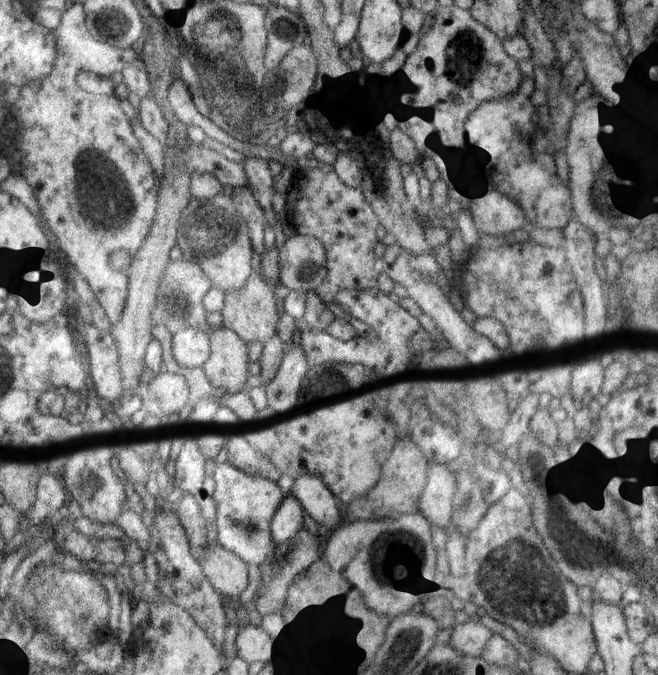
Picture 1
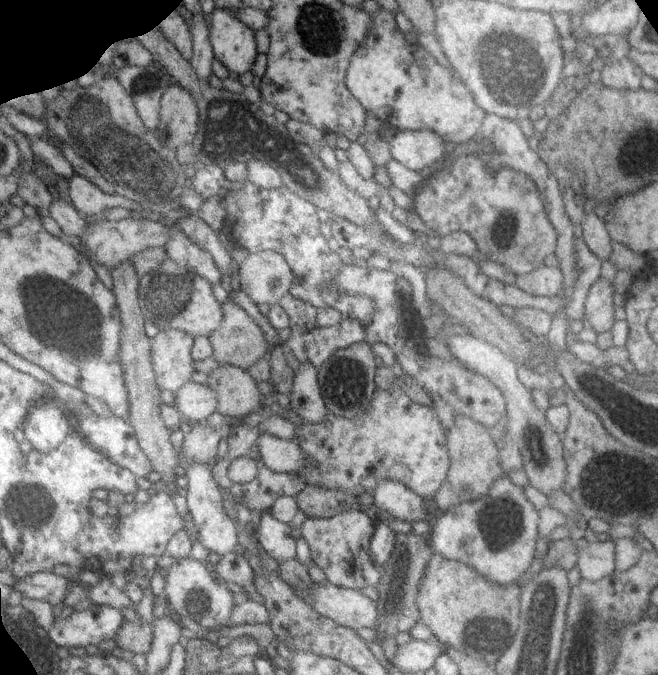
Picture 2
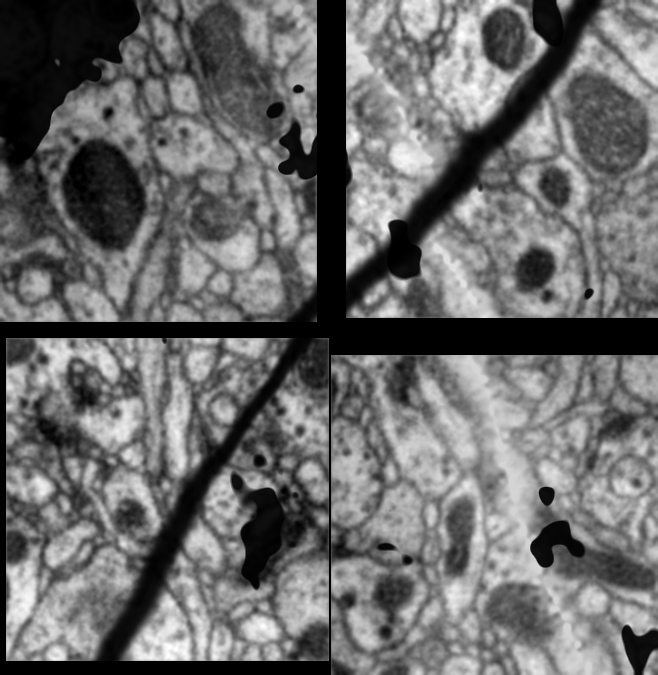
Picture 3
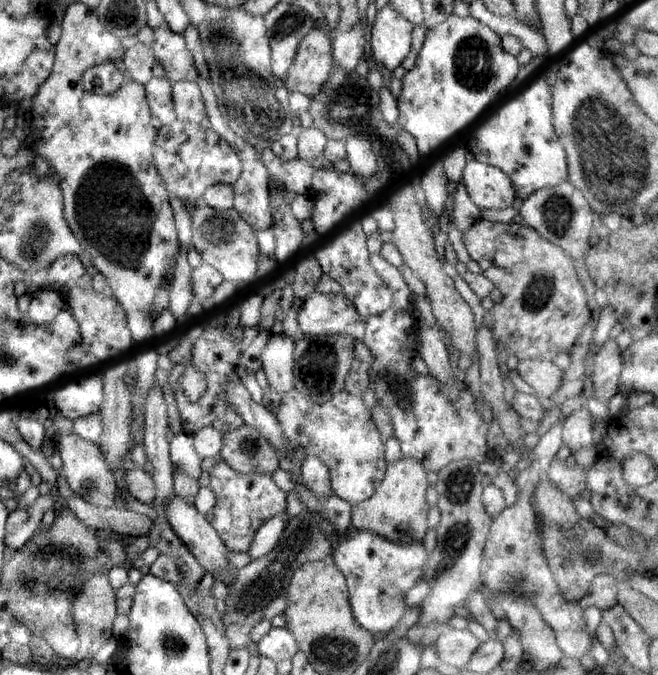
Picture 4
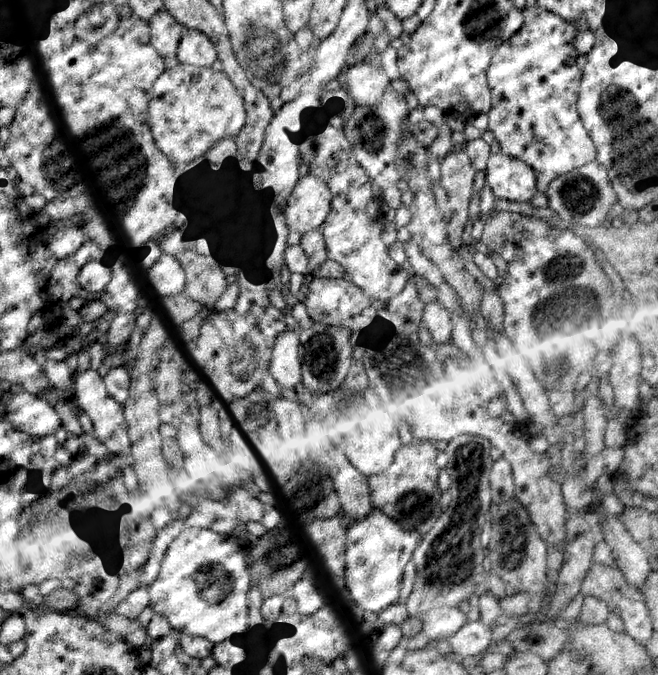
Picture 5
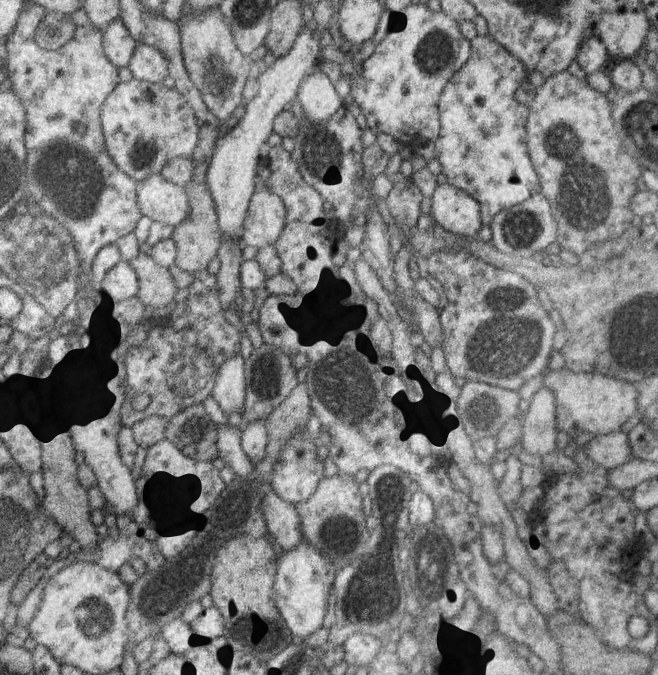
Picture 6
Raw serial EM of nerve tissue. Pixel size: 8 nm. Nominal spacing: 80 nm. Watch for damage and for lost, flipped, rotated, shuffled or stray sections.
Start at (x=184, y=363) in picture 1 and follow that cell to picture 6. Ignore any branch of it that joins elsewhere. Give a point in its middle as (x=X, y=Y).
(x=122, y=283)

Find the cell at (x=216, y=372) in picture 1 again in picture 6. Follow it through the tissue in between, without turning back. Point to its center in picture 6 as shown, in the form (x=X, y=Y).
(x=157, y=287)

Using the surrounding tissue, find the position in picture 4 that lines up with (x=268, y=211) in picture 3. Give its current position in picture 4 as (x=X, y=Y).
(x=267, y=219)

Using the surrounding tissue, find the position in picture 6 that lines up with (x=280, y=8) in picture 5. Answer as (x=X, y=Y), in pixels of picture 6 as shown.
(x=231, y=31)

